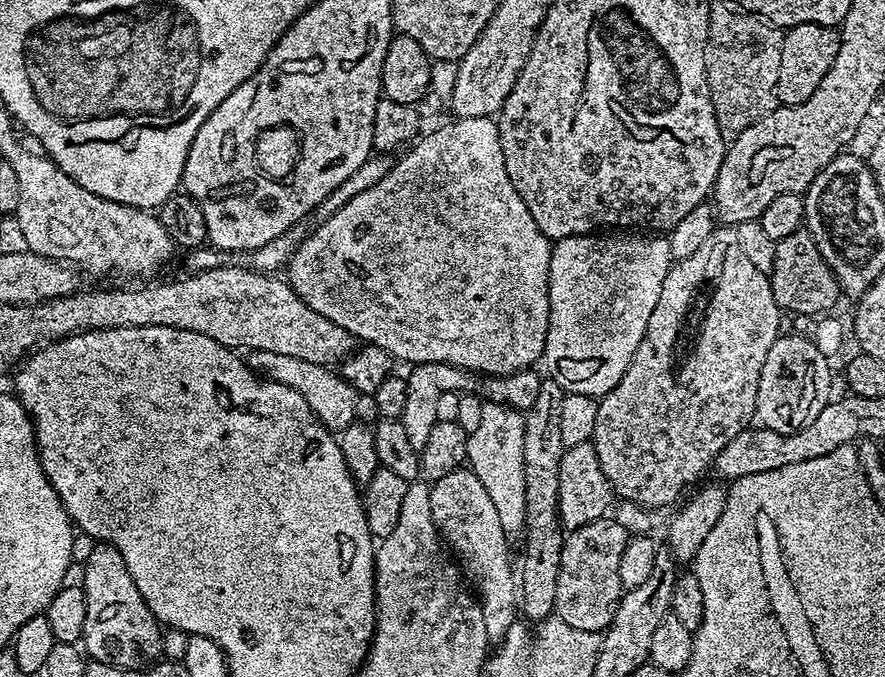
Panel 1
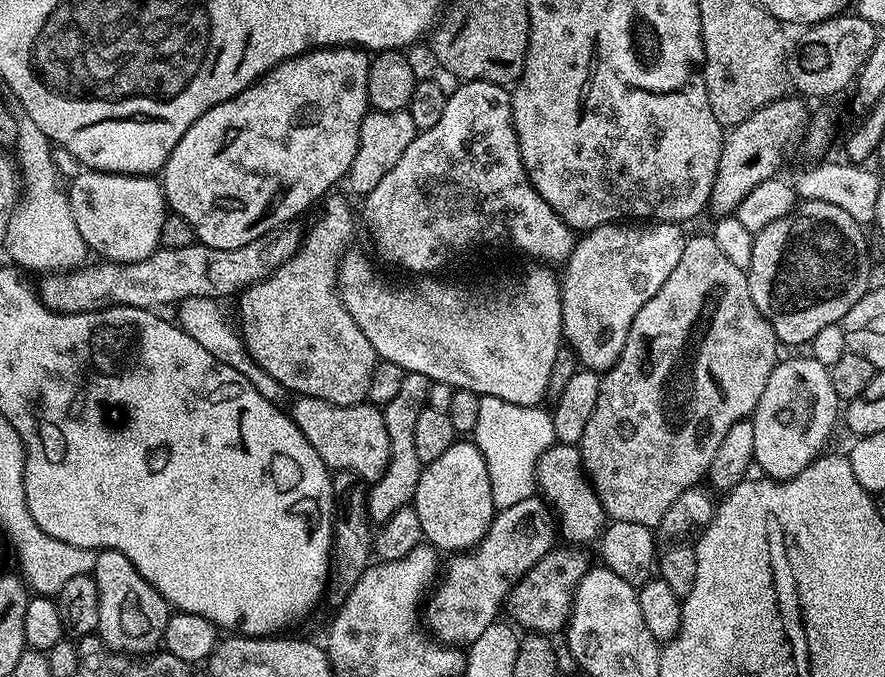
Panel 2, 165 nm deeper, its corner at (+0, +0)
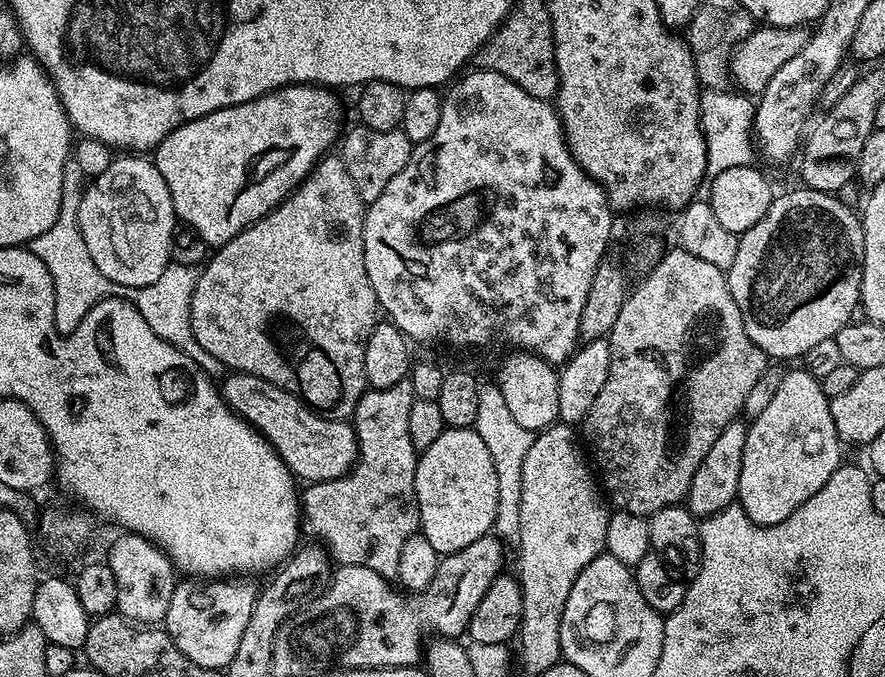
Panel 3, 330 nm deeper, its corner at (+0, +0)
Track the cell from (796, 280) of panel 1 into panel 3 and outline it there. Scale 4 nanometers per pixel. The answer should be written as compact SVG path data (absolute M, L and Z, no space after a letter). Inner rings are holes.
M797 186L793 192L784 192L781 196L779 193L773 199L770 210L766 210L762 222L754 222L754 226L750 226L750 230L739 233L738 254L734 254L734 262L726 270L730 294L734 298L734 302L738 302L738 310L742 314L746 334L750 334L754 346L758 346L763 350L765 356L773 361L792 360L795 356L807 357L808 352L814 350L814 346L818 346L818 342L835 340L838 332L850 323L856 316L854 315L855 312L858 312L860 308L862 266L864 265L864 226L861 217L857 213L855 216L848 208L850 208L849 205L833 193L819 192L813 188Z

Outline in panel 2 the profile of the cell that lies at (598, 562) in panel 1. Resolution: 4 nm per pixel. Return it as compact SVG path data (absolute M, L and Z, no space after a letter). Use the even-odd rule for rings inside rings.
M553 547L510 590L506 612L512 615L511 623L517 629L528 628L524 630L532 634L563 633L567 629L568 620L572 617L572 597L578 582L588 572L590 561L583 547L563 547Z

